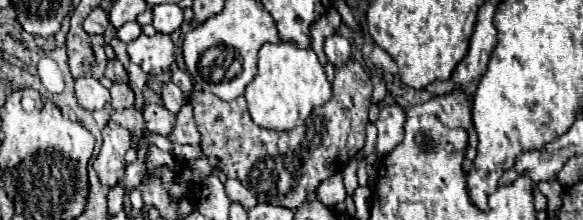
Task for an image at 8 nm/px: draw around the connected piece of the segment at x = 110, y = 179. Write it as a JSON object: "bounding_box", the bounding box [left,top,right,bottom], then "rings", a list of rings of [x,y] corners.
{"bounding_box":[94,124,132,188],"rings":[[[120,124],[104,126],[104,144],[94,162],[94,170],[98,172],[100,182],[110,188],[124,176],[124,154],[132,146],[132,134],[128,128],[120,128]]]}

